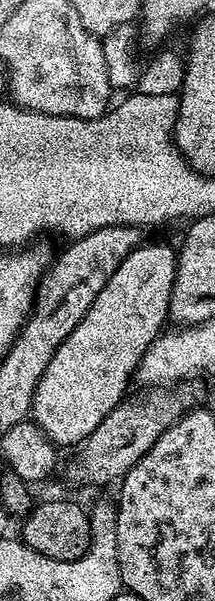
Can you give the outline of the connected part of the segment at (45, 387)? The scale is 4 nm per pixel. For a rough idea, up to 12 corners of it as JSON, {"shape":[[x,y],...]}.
{"shape":[[178,250],[129,252],[35,387],[80,446],[169,321]]}

